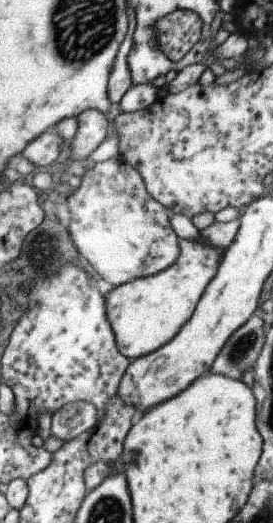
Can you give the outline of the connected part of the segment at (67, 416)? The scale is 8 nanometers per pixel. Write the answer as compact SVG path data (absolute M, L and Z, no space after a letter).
M87 401L69 403L52 415L51 434L62 440L70 440L94 427L98 417L95 406Z

